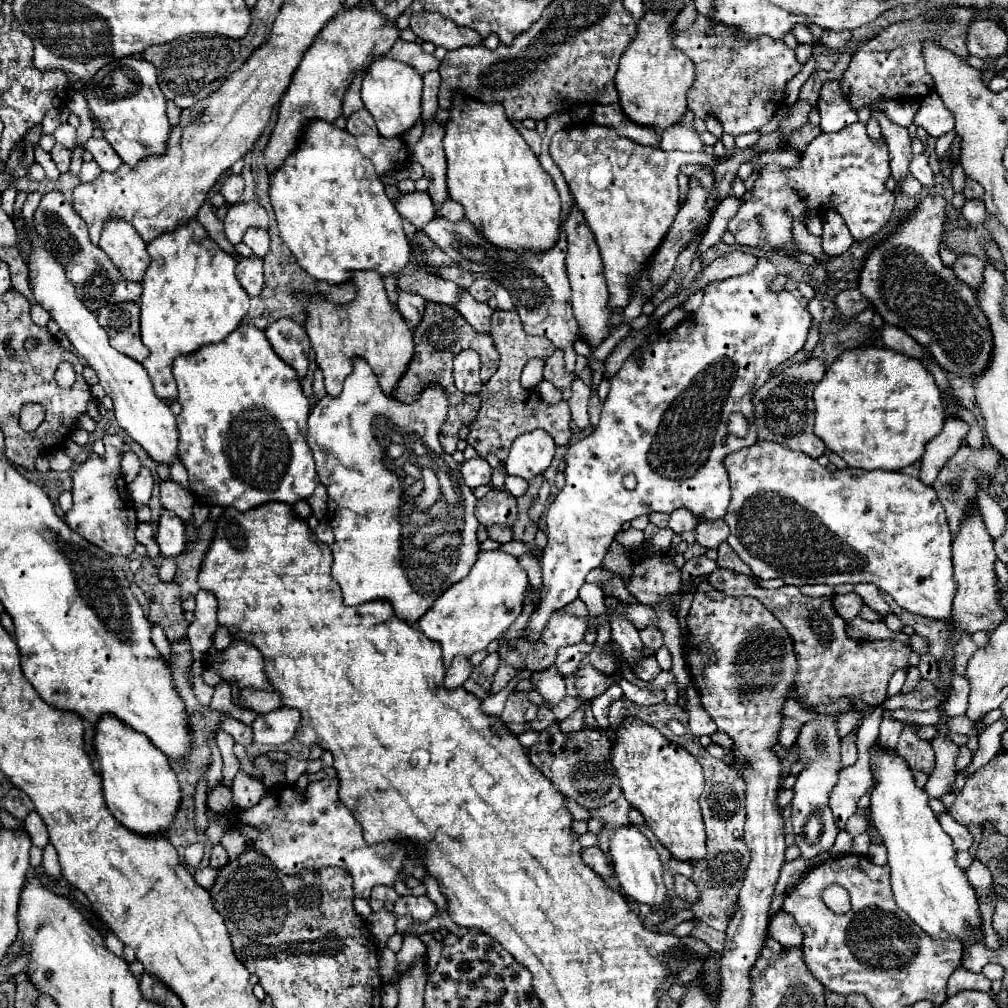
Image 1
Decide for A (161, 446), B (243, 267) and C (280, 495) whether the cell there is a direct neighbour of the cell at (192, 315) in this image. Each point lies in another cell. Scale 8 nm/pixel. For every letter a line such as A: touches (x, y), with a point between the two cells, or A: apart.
A: touches (152, 385)
B: touches (238, 279)
C: touches (191, 353)

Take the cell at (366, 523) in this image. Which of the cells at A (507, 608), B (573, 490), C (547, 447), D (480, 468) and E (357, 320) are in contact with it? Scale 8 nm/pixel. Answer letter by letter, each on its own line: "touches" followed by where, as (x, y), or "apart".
A: touches (449, 587)
B: apart
C: apart
D: touches (463, 479)
E: touches (352, 370)

